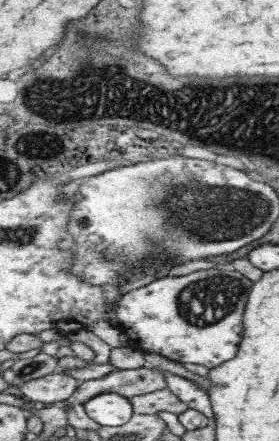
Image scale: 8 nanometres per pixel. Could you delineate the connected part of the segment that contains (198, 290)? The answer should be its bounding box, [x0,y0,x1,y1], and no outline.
[116,265,253,368]

